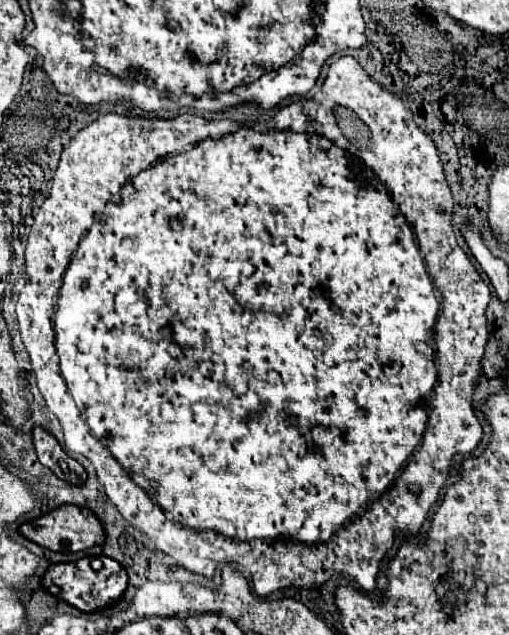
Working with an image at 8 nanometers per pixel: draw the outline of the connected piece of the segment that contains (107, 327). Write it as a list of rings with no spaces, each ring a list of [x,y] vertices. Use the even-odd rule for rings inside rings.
[[[340,57],[340,59],[336,59],[332,65],[330,65],[330,73],[328,73],[328,77],[324,79],[324,83],[322,83],[322,89],[314,95],[314,99],[308,99],[308,101],[300,101],[300,103],[290,103],[290,105],[286,105],[286,107],[282,107],[268,123],[262,123],[262,121],[254,121],[252,123],[252,127],[256,127],[258,131],[266,131],[266,129],[290,129],[290,131],[268,131],[268,133],[258,133],[258,131],[254,131],[254,129],[250,129],[250,127],[242,127],[244,123],[242,121],[232,121],[232,119],[214,119],[214,121],[206,121],[204,117],[196,117],[196,115],[180,115],[178,119],[160,119],[160,117],[150,117],[150,119],[146,119],[146,117],[136,117],[136,115],[128,115],[128,113],[114,113],[114,111],[110,111],[110,113],[104,113],[104,115],[100,115],[94,123],[90,123],[90,125],[86,125],[84,129],[80,129],[74,137],[72,137],[72,141],[70,141],[70,145],[62,151],[62,157],[60,157],[60,165],[58,165],[58,169],[56,169],[56,175],[54,175],[54,179],[52,179],[52,189],[50,189],[50,193],[48,193],[48,197],[44,199],[44,203],[40,205],[40,209],[38,209],[38,213],[36,213],[36,217],[34,217],[34,225],[32,225],[32,231],[30,231],[30,235],[28,235],[28,245],[26,245],[26,275],[28,275],[28,283],[24,285],[24,289],[22,289],[22,293],[20,293],[20,299],[18,299],[18,305],[16,305],[16,317],[18,317],[18,325],[20,325],[20,335],[22,335],[22,343],[26,345],[26,351],[28,351],[28,355],[30,355],[30,361],[32,361],[32,371],[34,371],[34,375],[36,375],[36,383],[38,383],[38,389],[40,389],[40,393],[42,393],[42,397],[44,397],[44,401],[46,401],[46,407],[58,417],[58,421],[60,421],[60,425],[62,425],[62,429],[64,429],[64,443],[66,443],[66,447],[70,449],[70,451],[74,451],[74,453],[80,453],[80,455],[84,455],[86,459],[90,459],[90,463],[94,465],[94,469],[96,469],[96,475],[98,475],[98,481],[104,485],[104,489],[106,489],[106,495],[108,495],[108,499],[118,507],[118,511],[122,513],[122,517],[132,525],[132,527],[136,527],[138,531],[142,531],[152,543],[154,543],[154,547],[158,549],[158,551],[162,551],[162,553],[166,553],[166,555],[170,555],[180,567],[184,567],[184,569],[188,569],[190,573],[196,573],[196,575],[202,575],[202,577],[206,577],[206,579],[214,579],[214,573],[216,573],[216,569],[218,569],[218,565],[222,567],[222,565],[240,565],[240,569],[244,569],[244,571],[248,571],[250,575],[252,575],[252,583],[254,583],[254,589],[256,589],[256,595],[260,595],[260,597],[266,597],[266,595],[270,595],[270,593],[274,593],[274,591],[278,591],[278,589],[284,589],[284,587],[304,587],[304,589],[314,589],[314,587],[320,587],[320,585],[324,585],[326,581],[330,581],[332,577],[344,577],[344,579],[348,579],[348,581],[352,581],[352,583],[356,583],[360,589],[364,589],[364,591],[374,591],[376,587],[378,587],[378,583],[376,583],[376,579],[378,579],[378,571],[380,571],[380,563],[382,563],[382,559],[384,559],[384,555],[390,551],[390,547],[392,547],[392,543],[394,543],[394,539],[396,539],[396,535],[410,535],[410,537],[416,537],[418,533],[420,533],[420,527],[422,527],[422,523],[426,521],[426,515],[428,515],[428,511],[430,511],[430,507],[432,507],[432,503],[438,499],[438,493],[440,493],[440,489],[442,489],[442,485],[446,483],[446,479],[450,477],[450,467],[452,467],[452,457],[454,455],[468,455],[468,453],[472,453],[476,447],[478,447],[478,443],[482,441],[482,435],[484,435],[484,431],[482,431],[482,425],[480,425],[480,421],[478,421],[478,417],[476,417],[476,413],[474,413],[474,407],[472,407],[472,395],[474,395],[474,389],[476,389],[476,383],[478,383],[478,379],[480,379],[480,375],[482,375],[482,359],[484,359],[484,351],[486,351],[486,343],[488,343],[488,339],[490,339],[490,331],[488,331],[488,319],[486,319],[486,307],[488,307],[488,301],[490,301],[490,287],[482,281],[482,277],[480,277],[480,273],[474,269],[474,265],[470,263],[470,259],[468,259],[468,255],[462,251],[462,247],[458,245],[458,241],[456,241],[456,235],[454,235],[454,229],[452,229],[452,211],[454,211],[454,199],[452,199],[452,193],[450,193],[450,187],[448,187],[448,181],[446,181],[446,173],[444,173],[444,165],[442,165],[442,161],[440,161],[440,153],[438,153],[438,149],[436,149],[436,145],[434,145],[434,141],[432,141],[432,137],[424,131],[424,129],[420,129],[418,125],[416,125],[416,121],[414,121],[414,115],[412,115],[412,111],[406,107],[406,103],[396,95],[396,93],[392,93],[392,91],[388,91],[386,87],[382,87],[378,81],[374,81],[362,67],[360,67],[360,63],[354,59],[354,57]],[[406,463],[406,467],[402,469],[402,473],[404,475],[400,475],[398,479],[396,479],[396,473],[400,471],[400,467]],[[148,495],[176,521],[176,523],[172,523],[172,521],[168,521],[166,519],[166,515],[164,515],[164,511],[148,497]],[[224,537],[230,537],[230,539],[238,539],[238,541],[256,541],[256,539],[260,539],[260,541],[256,541],[256,543],[238,543],[238,541],[230,541],[230,539],[224,539]]]

